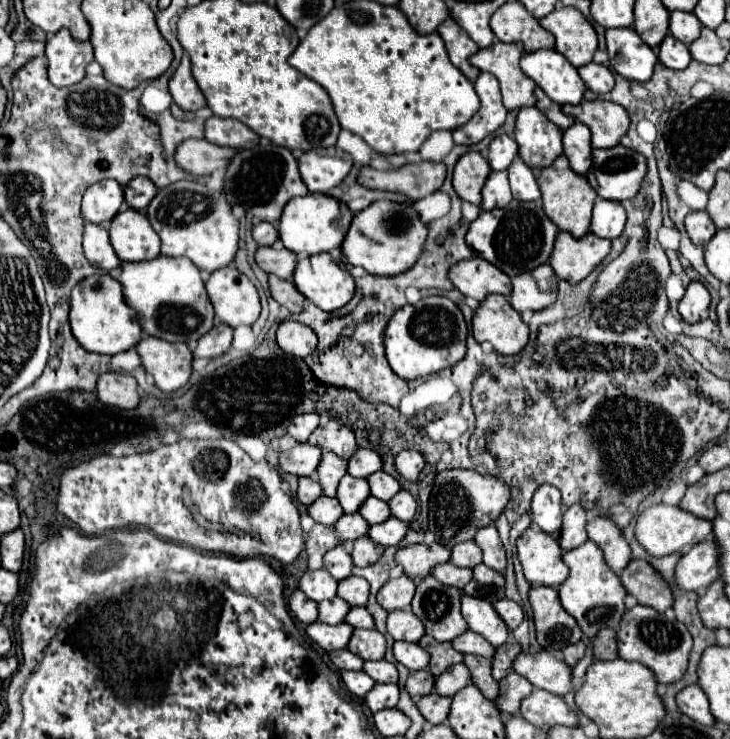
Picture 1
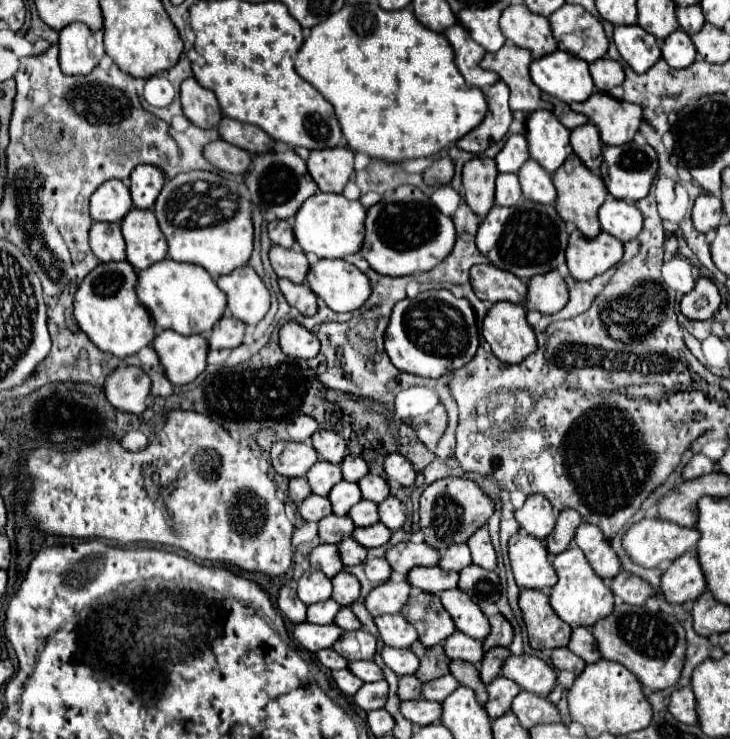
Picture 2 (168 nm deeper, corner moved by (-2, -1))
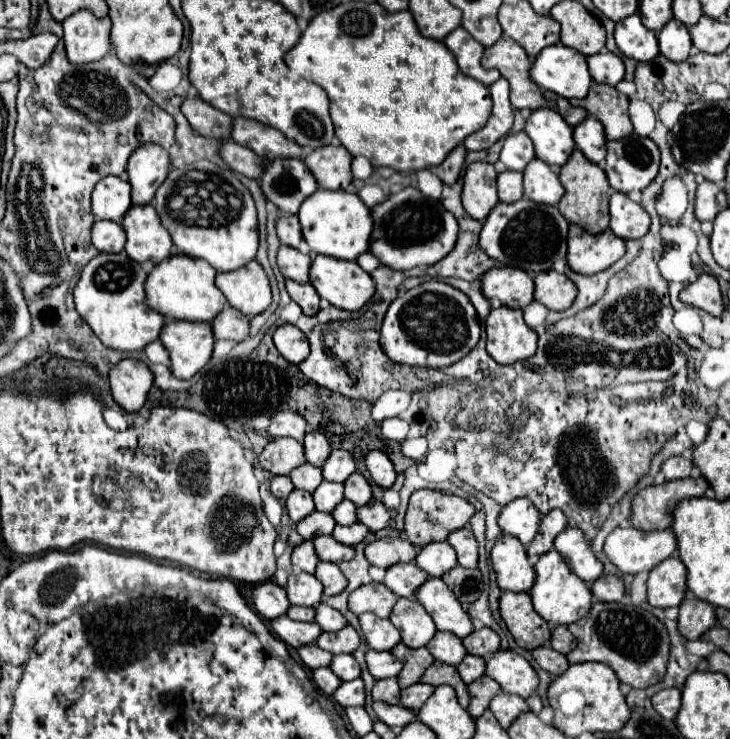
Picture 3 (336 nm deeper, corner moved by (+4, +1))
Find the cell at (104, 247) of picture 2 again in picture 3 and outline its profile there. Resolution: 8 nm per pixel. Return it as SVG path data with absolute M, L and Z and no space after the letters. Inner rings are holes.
M96 220L92 226L92 244L100 252L122 252L124 250L124 228L120 222Z

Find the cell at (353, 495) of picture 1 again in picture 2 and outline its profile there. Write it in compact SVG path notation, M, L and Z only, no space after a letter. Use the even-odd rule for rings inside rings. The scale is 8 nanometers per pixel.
M342 480L342 482L338 482L338 484L332 488L328 500L332 502L334 514L344 516L344 514L348 514L348 510L350 510L356 502L362 500L362 494L360 494L358 484L350 484L350 482L344 482L344 480Z

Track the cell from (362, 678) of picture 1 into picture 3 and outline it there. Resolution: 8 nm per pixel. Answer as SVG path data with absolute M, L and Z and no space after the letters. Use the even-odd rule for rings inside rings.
M318 668L318 670L314 670L312 672L312 678L314 678L314 682L318 684L318 688L324 692L324 694L332 694L342 682L340 682L340 678L330 670L330 668Z

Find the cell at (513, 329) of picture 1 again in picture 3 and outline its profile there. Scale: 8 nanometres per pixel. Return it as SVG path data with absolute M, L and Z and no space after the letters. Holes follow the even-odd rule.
M500 306L494 308L486 322L488 354L500 364L512 364L534 356L538 336L526 326L522 310Z

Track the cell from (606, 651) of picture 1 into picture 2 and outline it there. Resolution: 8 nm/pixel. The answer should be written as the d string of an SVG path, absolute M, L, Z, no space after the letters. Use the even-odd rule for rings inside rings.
M574 628L568 648L570 648L576 656L584 658L588 664L598 662L598 660L602 658L600 652L596 650L596 640L592 638L592 630L590 630L590 628Z

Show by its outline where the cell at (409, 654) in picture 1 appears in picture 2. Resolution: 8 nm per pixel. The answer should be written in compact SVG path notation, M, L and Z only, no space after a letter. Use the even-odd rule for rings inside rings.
M386 646L382 650L382 660L388 668L392 668L400 676L414 674L416 668L420 666L420 660L416 658L416 654L412 654L410 648L390 648L390 646Z

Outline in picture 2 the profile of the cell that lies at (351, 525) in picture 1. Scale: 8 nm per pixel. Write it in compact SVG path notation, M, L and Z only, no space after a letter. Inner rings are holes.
M328 516L318 522L318 536L322 542L328 544L340 544L344 536L350 536L354 530L354 522L348 520L348 516Z

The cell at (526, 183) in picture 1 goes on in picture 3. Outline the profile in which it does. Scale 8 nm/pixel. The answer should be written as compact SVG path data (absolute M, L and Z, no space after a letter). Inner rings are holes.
M534 158L524 170L524 196L538 204L558 204L564 196L558 174L542 160Z

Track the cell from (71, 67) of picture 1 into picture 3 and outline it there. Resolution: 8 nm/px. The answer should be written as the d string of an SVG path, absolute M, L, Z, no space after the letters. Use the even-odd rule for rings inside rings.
M74 12L64 22L64 44L68 60L74 64L86 64L104 58L110 52L110 28L108 16L98 18L92 12Z

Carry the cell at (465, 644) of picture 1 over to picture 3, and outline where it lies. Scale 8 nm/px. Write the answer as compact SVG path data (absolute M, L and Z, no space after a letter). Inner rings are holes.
M436 632L432 640L426 644L428 652L434 656L434 660L446 662L446 664L460 664L466 656L466 648L462 646L462 640L454 636L452 632Z

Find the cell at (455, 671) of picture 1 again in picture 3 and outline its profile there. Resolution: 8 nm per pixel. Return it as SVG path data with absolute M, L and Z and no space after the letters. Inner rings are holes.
M412 684L410 688L404 688L402 690L402 696L400 696L400 706L408 708L408 710L418 710L426 700L428 696L434 692L434 688L430 684Z

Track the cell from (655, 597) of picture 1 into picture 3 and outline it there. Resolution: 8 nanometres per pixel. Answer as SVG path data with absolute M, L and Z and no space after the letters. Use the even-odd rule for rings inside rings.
M602 576L590 586L592 594L600 602L620 602L624 596L624 584L618 576Z

